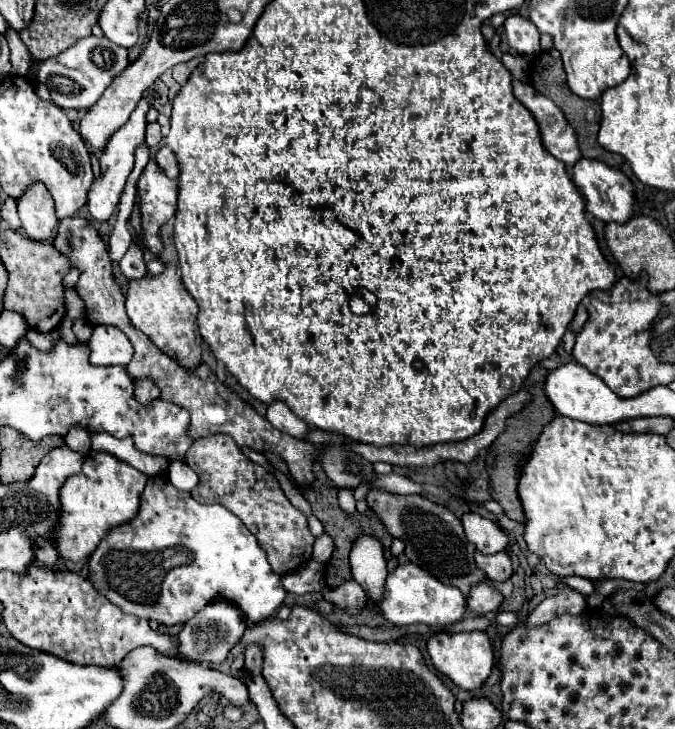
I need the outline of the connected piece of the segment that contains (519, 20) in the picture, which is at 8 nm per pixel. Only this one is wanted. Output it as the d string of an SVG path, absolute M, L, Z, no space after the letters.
M512 14L504 20L504 28L506 28L506 38L508 38L510 48L518 50L518 54L536 56L542 52L540 32L528 18Z

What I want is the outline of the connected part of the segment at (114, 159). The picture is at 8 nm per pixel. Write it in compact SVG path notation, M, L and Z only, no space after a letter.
M158 94L144 96L144 98L138 102L136 110L132 112L130 120L110 138L108 146L106 146L104 152L100 154L100 170L102 170L102 174L100 174L98 180L94 180L94 184L92 184L90 192L88 192L88 210L90 210L90 214L92 214L94 220L104 222L104 220L108 220L108 218L112 216L112 212L116 210L116 206L118 206L118 202L120 202L120 196L122 196L122 190L124 190L124 186L126 186L126 180L128 180L128 176L130 176L130 172L132 172L132 168L134 168L134 150L136 150L140 144L144 144L144 136L146 136L146 114L148 114L148 110L152 108L152 102L154 102L156 98L158 98Z

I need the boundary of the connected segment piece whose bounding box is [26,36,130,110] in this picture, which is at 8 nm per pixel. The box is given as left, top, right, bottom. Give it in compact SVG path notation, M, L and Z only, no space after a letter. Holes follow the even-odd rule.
M86 36L84 40L76 42L74 46L70 46L68 50L64 50L64 54L58 54L56 58L48 58L48 60L32 60L32 66L26 72L26 78L30 78L32 82L40 82L50 90L52 102L58 104L60 108L76 108L76 110L86 110L90 108L100 96L102 92L110 86L110 82L124 72L124 68L128 66L128 50L120 48L116 44L112 44L110 40L106 40L104 36ZM68 78L74 80L82 90L68 90Z

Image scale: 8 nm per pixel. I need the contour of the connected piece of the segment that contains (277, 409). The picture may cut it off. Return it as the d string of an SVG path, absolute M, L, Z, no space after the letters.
M284 402L270 404L268 412L266 412L266 418L274 428L278 428L280 432L286 432L294 438L304 440L306 434L310 434L308 424L304 420L300 420L296 414L292 414L292 410Z

